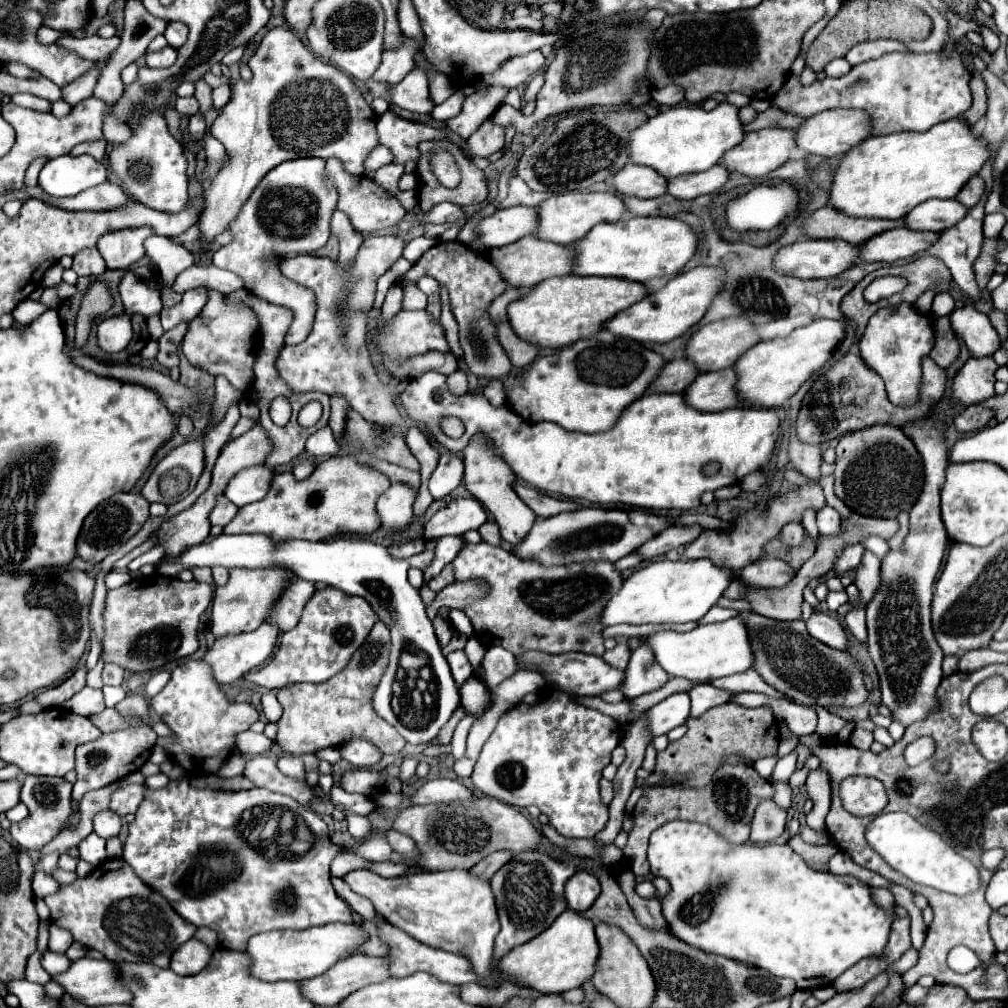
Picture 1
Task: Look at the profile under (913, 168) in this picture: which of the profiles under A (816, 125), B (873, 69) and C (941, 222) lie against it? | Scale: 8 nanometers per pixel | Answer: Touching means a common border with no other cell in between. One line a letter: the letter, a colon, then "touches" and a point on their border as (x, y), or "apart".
A: touches (855, 146)
B: touches (915, 130)
C: touches (927, 200)

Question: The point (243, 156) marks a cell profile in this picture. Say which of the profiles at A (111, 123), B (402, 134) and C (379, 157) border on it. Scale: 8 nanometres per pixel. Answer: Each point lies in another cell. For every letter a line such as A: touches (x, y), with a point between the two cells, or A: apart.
A: apart
B: touches (376, 130)
C: touches (367, 156)

